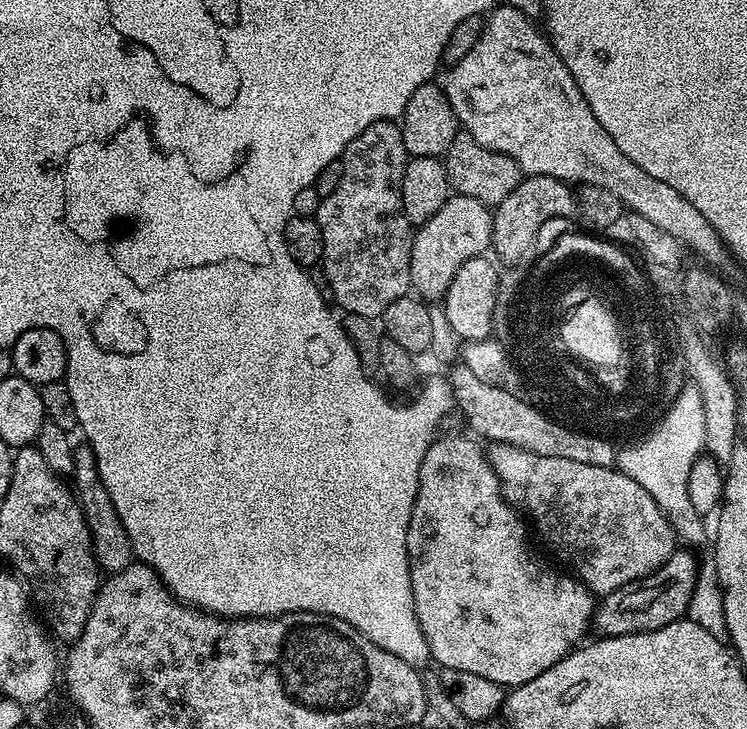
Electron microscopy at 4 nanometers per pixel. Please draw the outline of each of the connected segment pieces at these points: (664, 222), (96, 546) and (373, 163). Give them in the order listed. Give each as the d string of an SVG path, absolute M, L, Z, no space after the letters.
M501 3L499 6L493 7L487 13L486 19L483 21L483 28L480 37L474 42L473 48L465 55L457 64L451 65L447 69L448 81L442 84L446 98L450 102L450 106L456 115L457 125L461 129L464 128L471 139L477 140L482 146L486 146L490 150L494 150L498 154L506 154L510 158L514 158L514 162L520 168L521 173L529 176L549 176L550 178L558 178L563 180L569 186L602 186L602 190L610 190L610 194L614 194L614 198L618 198L621 205L625 209L629 208L629 213L646 218L649 222L654 222L658 226L658 230L664 230L668 234L672 234L674 238L684 245L685 249L697 252L701 256L705 265L711 266L716 270L724 270L727 264L730 264L730 253L728 247L724 245L723 238L718 234L718 230L714 230L714 226L710 226L710 222L706 222L706 218L702 218L702 214L698 214L698 210L694 210L694 206L690 206L690 202L686 202L686 198L682 198L682 194L678 194L678 190L674 190L674 186L666 186L666 182L658 182L658 178L650 178L650 174L646 174L646 170L642 170L642 166L634 166L634 162L630 162L630 158L626 158L626 154L622 154L622 150L618 150L618 146L614 146L614 138L610 138L610 134L606 134L606 130L602 130L602 122L598 122L598 118L594 118L594 110L590 110L590 106L586 102L586 98L582 98L582 90L578 90L578 82L574 82L574 78L570 74L570 70L562 62L560 55L556 53L552 46L551 40L535 28L533 21L523 12L510 5Z
M77 447L73 454L74 471L71 474L74 494L83 510L87 528L91 532L91 544L94 550L97 567L103 573L112 575L121 572L134 562L133 546L130 542L126 528L114 509L114 502L106 491L106 486L98 474L97 460L94 458L92 448Z
M383 120L382 122L374 122L374 126L366 126L366 130L362 130L362 134L358 134L358 138L354 138L354 142L350 142L344 147L344 155L340 157L342 162L342 178L338 181L338 190L334 190L334 194L323 197L321 199L318 210L314 219L318 222L318 226L322 230L322 250L324 251L324 259L322 267L327 280L326 288L330 293L331 299L341 304L341 309L350 314L358 314L369 318L378 318L386 310L386 306L390 306L390 302L398 302L398 298L409 295L412 283L410 282L410 250L412 249L412 237L414 235L413 225L409 224L404 207L402 206L402 174L404 167L409 162L408 151L404 145L404 130L399 123L391 120Z

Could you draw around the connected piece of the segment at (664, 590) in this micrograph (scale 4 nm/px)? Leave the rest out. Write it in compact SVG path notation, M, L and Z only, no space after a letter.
M677 550L656 572L646 578L630 582L617 592L599 597L594 613L594 628L601 637L625 636L639 632L653 632L670 622L687 617L690 598L694 594L694 582L700 577L700 564L695 551Z

